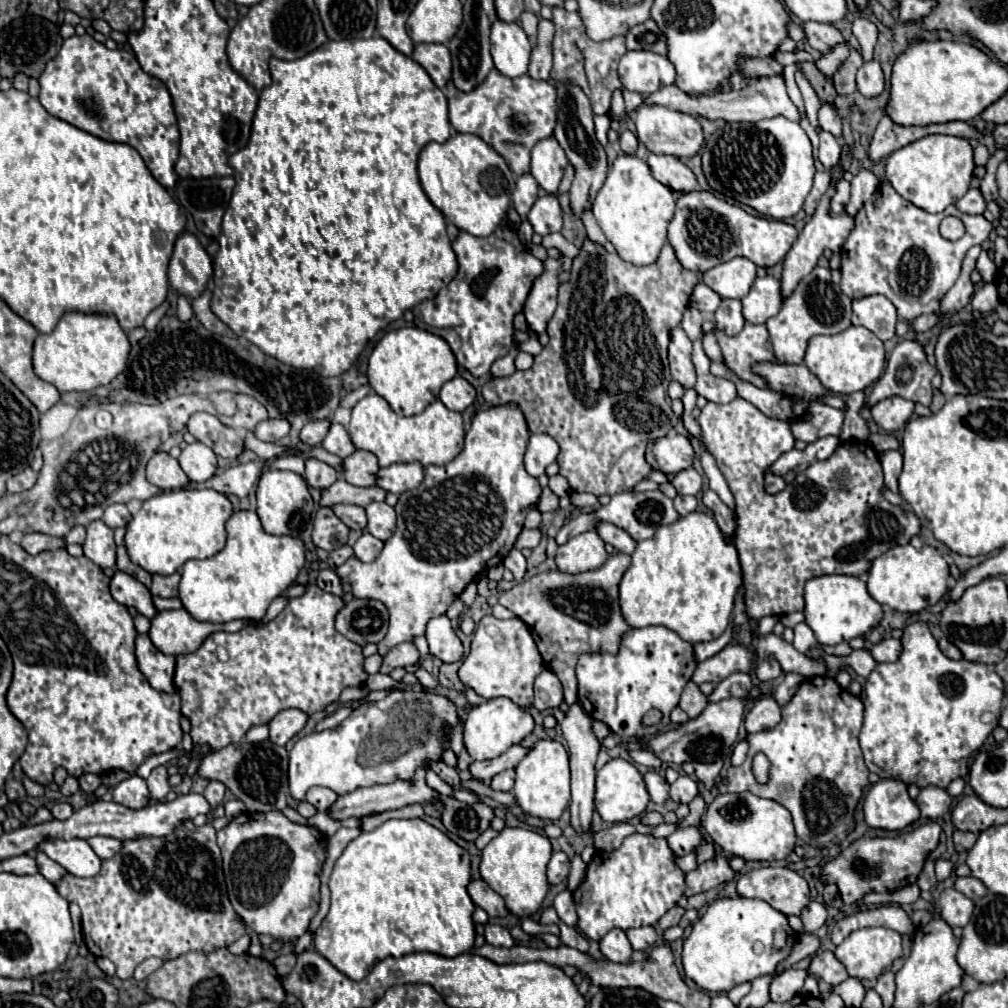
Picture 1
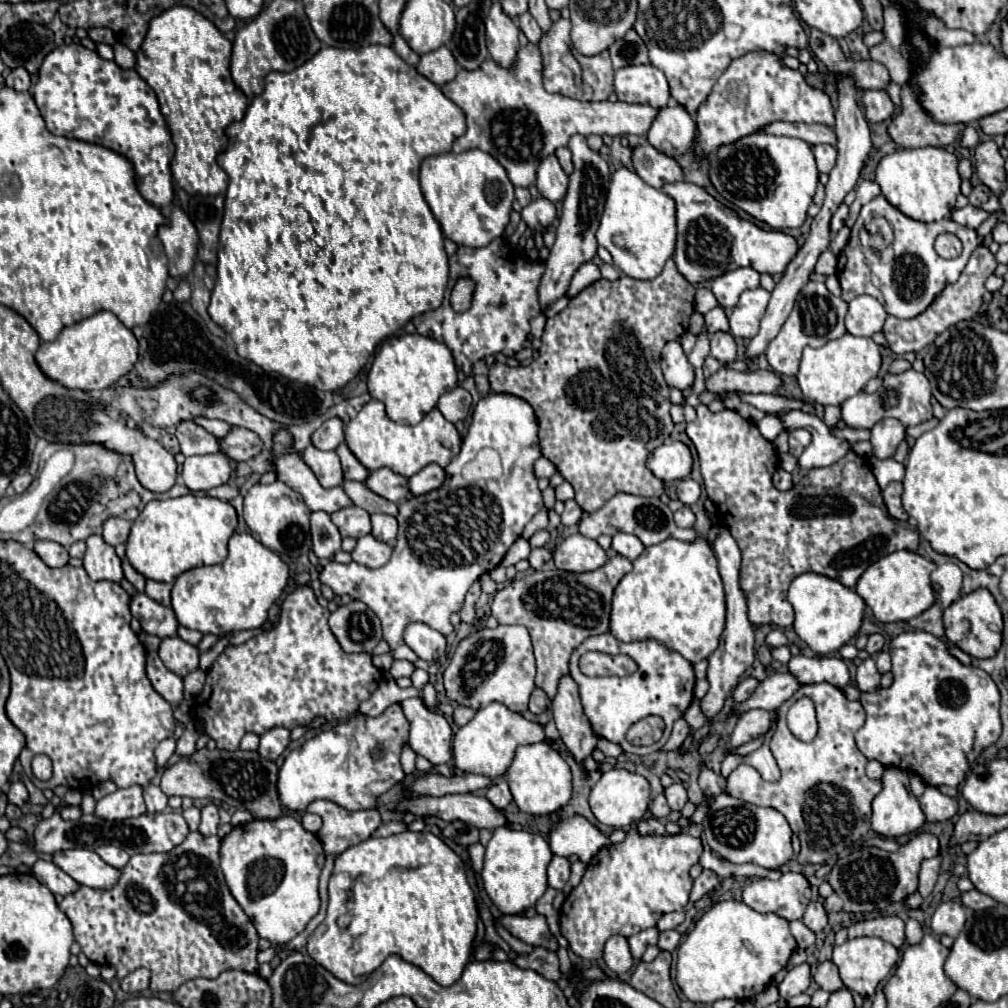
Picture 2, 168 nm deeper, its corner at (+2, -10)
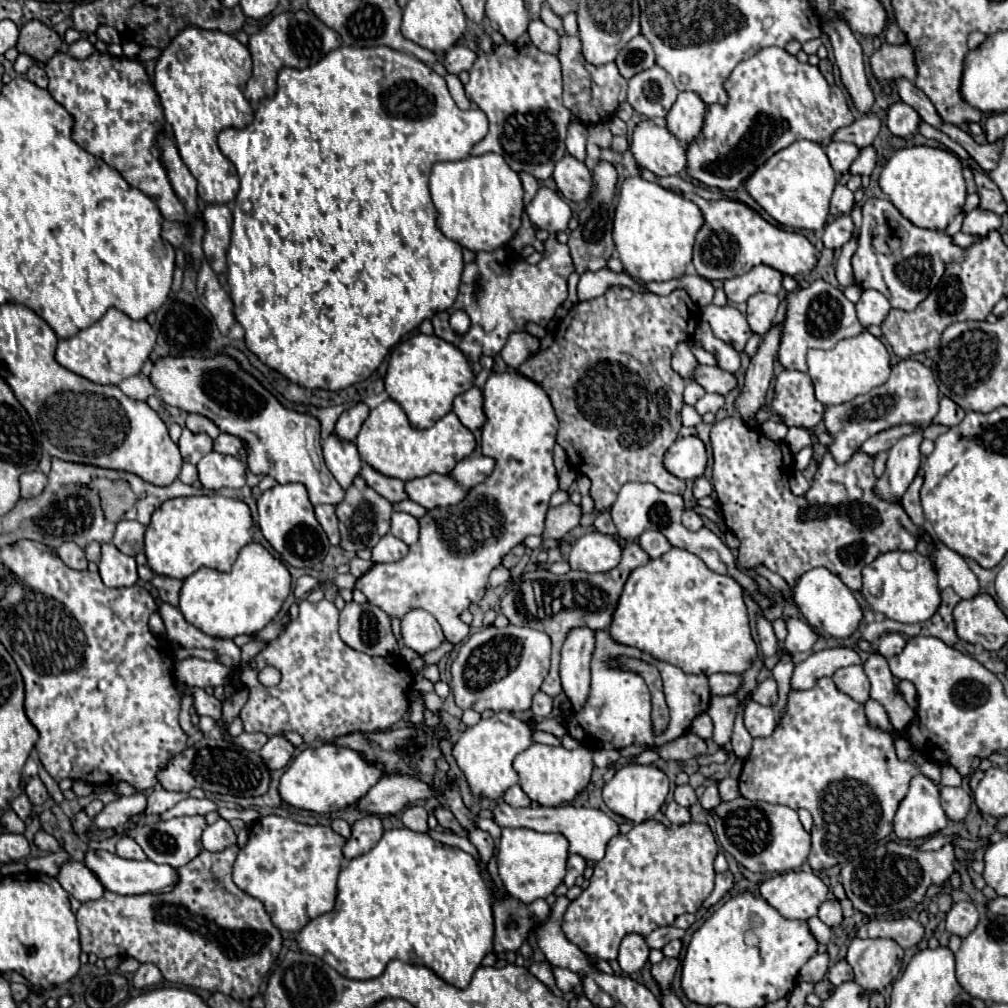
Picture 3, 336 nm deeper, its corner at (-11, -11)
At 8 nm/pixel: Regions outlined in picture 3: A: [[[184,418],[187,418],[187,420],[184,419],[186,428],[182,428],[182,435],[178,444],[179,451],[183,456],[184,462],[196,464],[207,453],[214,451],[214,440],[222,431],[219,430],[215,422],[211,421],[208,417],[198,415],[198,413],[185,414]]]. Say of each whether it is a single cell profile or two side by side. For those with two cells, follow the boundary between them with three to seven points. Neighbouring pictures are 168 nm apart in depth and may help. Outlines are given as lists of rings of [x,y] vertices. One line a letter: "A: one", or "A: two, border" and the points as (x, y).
A: two, border (185, 428), (194, 432), (205, 432), (214, 439)

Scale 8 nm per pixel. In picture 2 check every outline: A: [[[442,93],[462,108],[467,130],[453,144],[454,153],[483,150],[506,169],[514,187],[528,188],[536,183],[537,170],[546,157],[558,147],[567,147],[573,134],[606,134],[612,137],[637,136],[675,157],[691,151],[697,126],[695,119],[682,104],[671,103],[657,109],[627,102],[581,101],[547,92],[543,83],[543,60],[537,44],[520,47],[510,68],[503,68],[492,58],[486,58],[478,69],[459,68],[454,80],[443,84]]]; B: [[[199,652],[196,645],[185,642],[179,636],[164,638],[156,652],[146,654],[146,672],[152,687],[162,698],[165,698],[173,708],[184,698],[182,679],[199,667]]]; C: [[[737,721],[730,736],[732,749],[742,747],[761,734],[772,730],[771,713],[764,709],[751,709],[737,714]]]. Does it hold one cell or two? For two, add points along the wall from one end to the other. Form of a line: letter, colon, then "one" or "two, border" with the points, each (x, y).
A: two, border (659, 109), (649, 125), (645, 138)
B: two, border (157, 651), (161, 661), (182, 678)
C: one

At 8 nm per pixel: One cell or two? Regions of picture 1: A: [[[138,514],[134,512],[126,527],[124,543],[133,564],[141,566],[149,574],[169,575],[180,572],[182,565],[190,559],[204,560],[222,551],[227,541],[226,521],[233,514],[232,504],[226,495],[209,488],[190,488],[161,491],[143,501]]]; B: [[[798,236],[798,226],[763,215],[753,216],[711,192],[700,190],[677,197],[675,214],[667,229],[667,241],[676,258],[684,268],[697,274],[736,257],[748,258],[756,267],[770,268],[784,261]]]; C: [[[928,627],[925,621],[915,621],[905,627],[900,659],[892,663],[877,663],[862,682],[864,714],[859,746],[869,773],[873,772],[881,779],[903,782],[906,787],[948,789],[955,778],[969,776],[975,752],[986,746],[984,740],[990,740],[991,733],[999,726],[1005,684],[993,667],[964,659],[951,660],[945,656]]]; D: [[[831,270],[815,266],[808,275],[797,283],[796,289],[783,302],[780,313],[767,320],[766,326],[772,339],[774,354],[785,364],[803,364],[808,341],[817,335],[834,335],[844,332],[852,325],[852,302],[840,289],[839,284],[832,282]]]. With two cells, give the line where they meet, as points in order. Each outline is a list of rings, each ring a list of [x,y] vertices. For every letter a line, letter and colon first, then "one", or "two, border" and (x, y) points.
A: one
B: one
C: one
D: one

